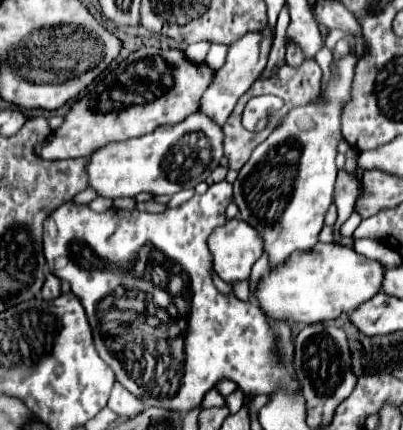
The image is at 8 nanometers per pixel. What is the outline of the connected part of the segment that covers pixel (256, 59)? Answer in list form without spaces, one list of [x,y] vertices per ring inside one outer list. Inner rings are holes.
[[[264,28],[262,32],[250,32],[244,38],[240,38],[238,42],[234,42],[228,48],[228,56],[224,66],[214,72],[214,80],[210,82],[210,86],[206,88],[206,92],[202,94],[200,100],[200,112],[210,116],[216,124],[224,124],[224,120],[230,116],[230,112],[234,110],[238,98],[256,82],[256,78],[262,74],[262,70],[266,68],[268,62],[268,52],[270,52],[270,44],[272,44],[272,34],[268,28]]]

